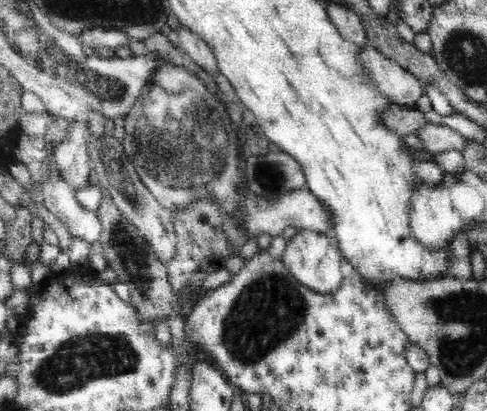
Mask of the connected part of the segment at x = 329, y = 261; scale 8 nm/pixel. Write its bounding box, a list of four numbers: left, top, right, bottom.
[281,230,344,294]

